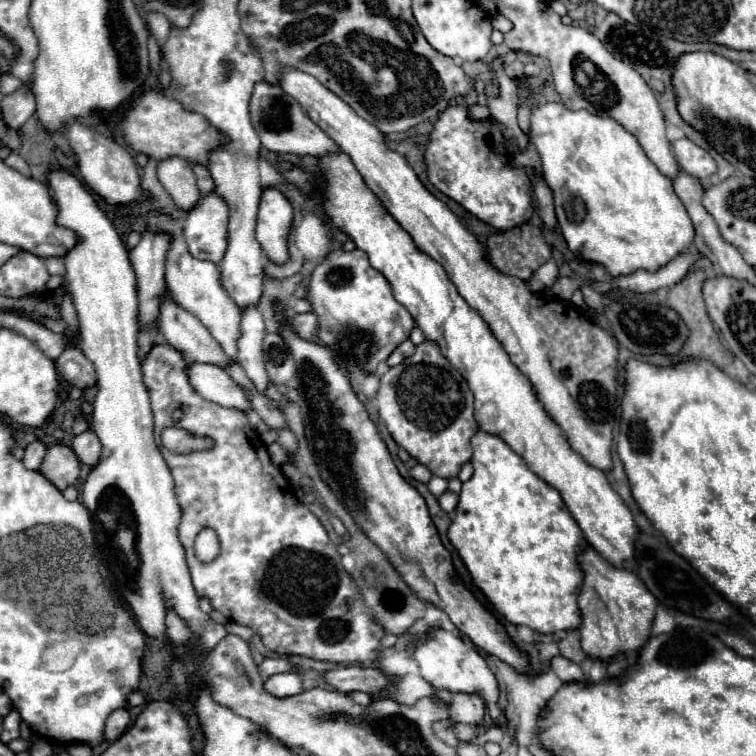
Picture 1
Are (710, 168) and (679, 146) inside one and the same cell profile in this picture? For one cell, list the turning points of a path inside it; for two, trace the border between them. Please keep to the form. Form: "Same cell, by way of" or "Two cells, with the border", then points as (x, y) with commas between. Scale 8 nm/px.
Same cell, by way of (708, 166), (690, 165)

